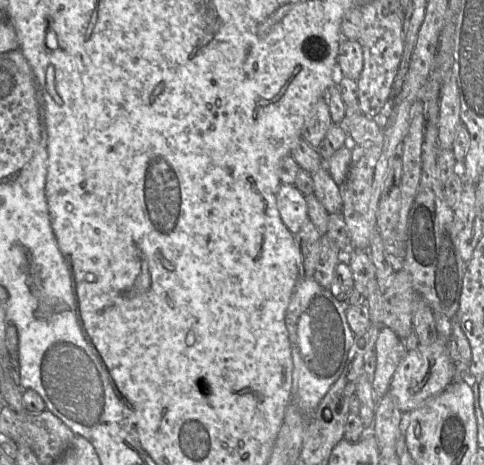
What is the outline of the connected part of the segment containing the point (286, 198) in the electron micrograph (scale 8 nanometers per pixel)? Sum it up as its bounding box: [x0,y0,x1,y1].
[276,184,308,235]

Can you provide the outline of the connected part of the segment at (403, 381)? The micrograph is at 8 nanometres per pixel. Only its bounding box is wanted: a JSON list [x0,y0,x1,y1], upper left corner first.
[388,339,454,413]

